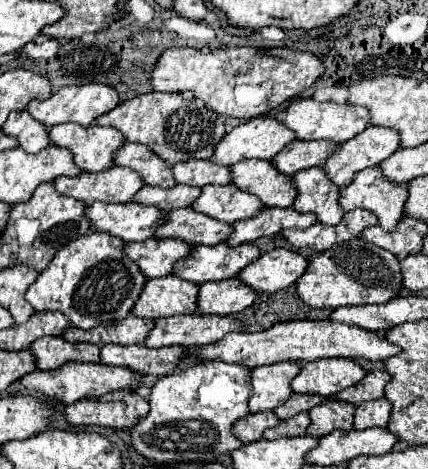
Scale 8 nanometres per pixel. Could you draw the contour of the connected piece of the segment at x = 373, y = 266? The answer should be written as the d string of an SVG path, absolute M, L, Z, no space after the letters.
M351 239L347 243L333 245L329 251L315 255L309 261L307 271L297 281L299 297L315 307L315 309L337 309L349 305L363 305L363 303L387 303L399 297L403 289L401 279L401 265L399 259L371 243L361 239Z

